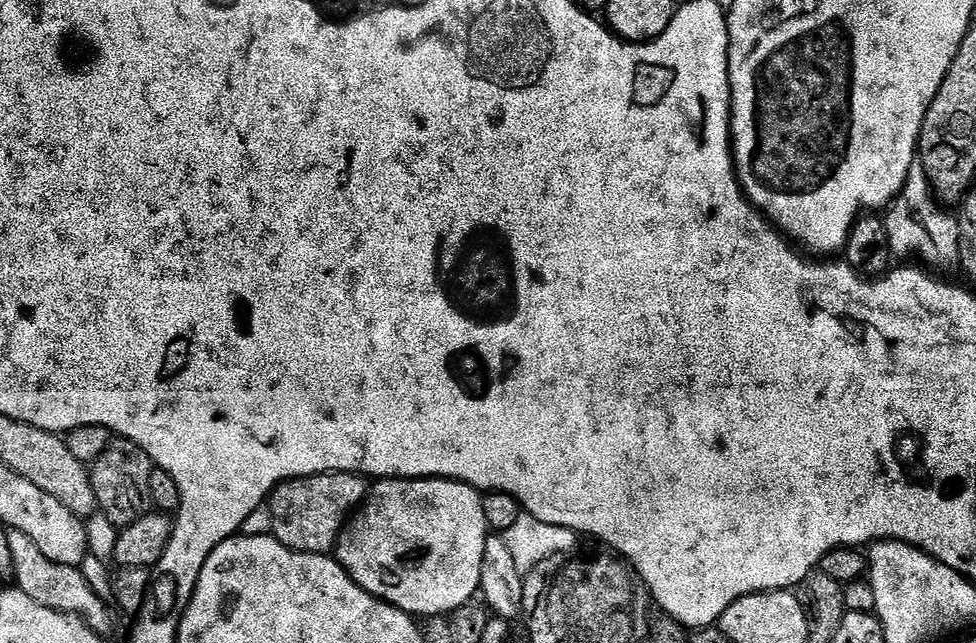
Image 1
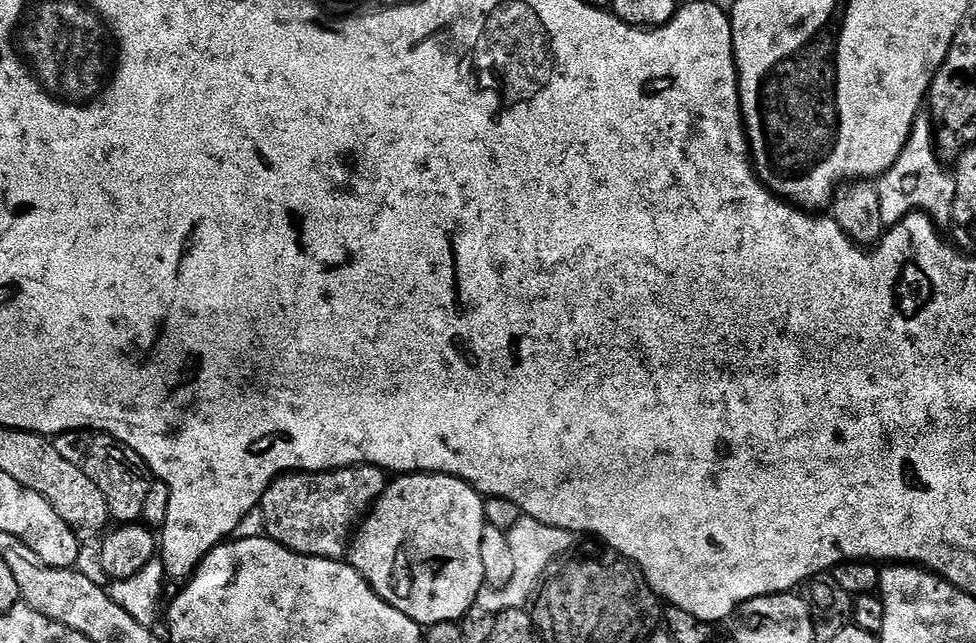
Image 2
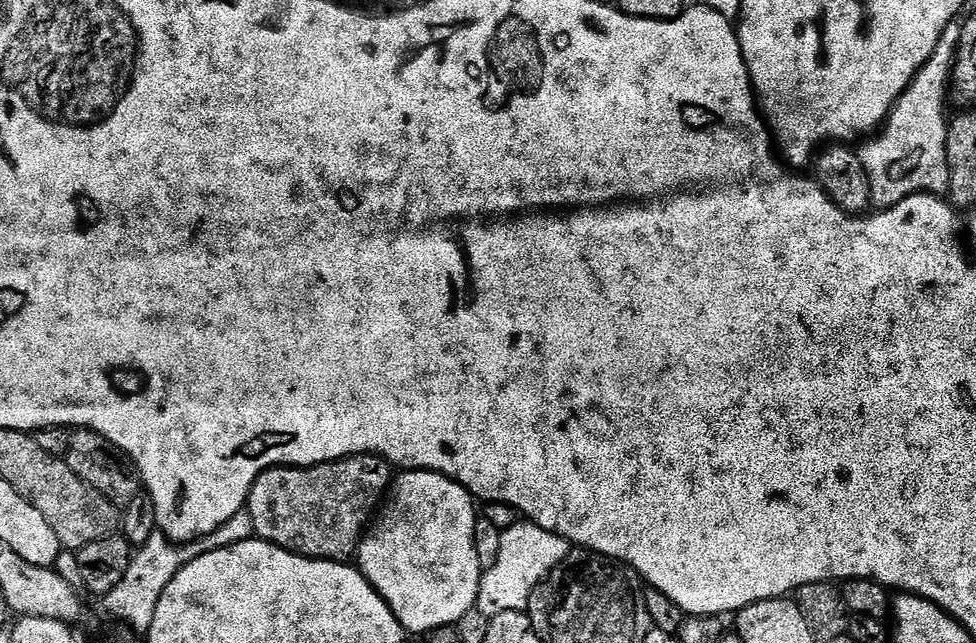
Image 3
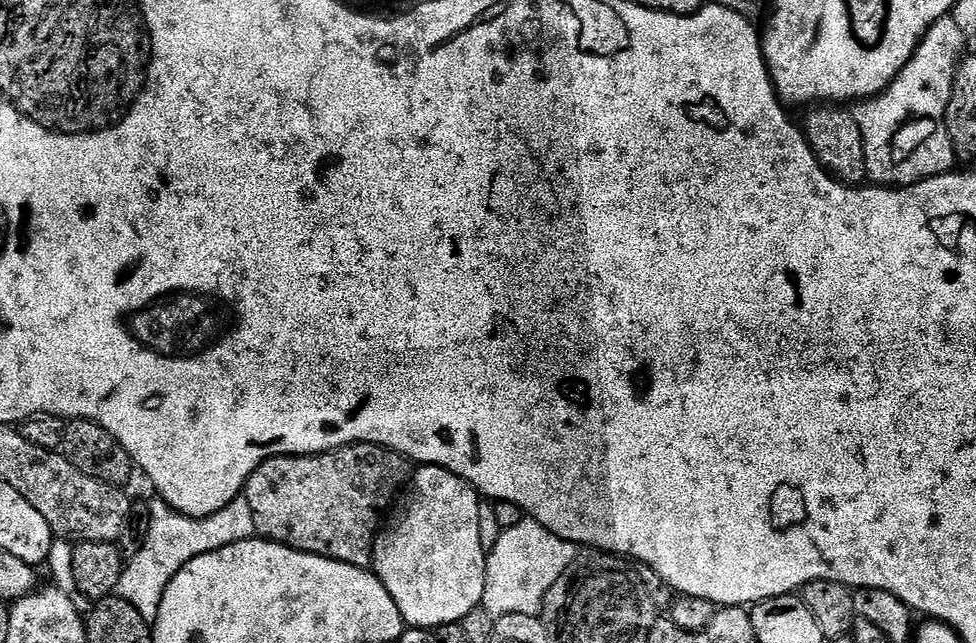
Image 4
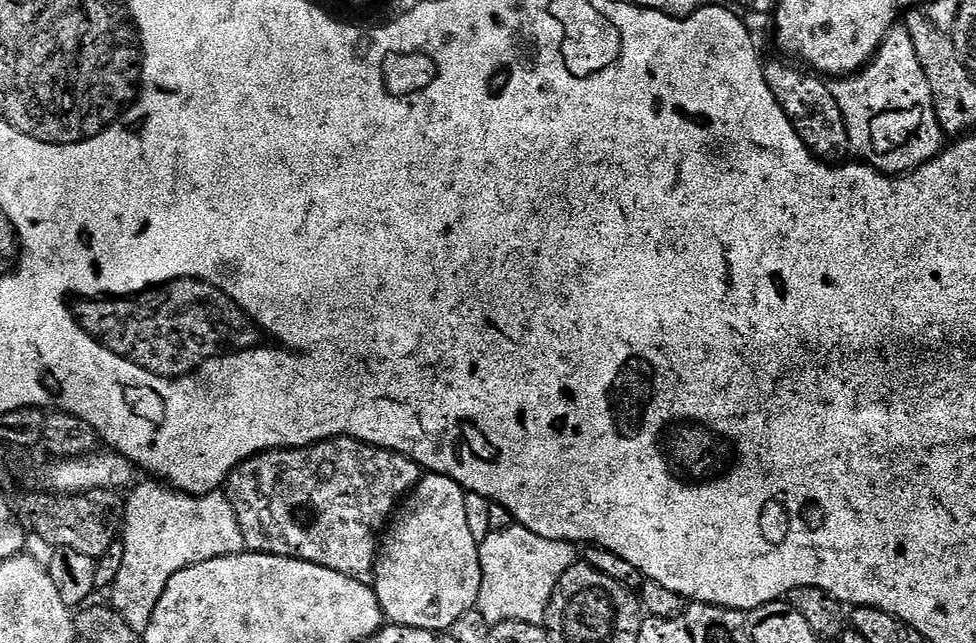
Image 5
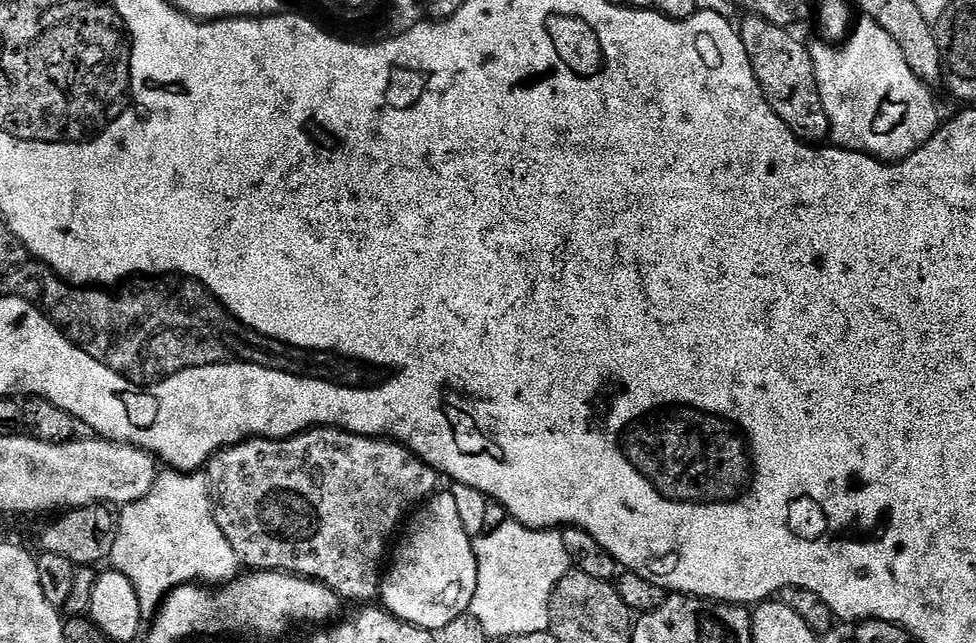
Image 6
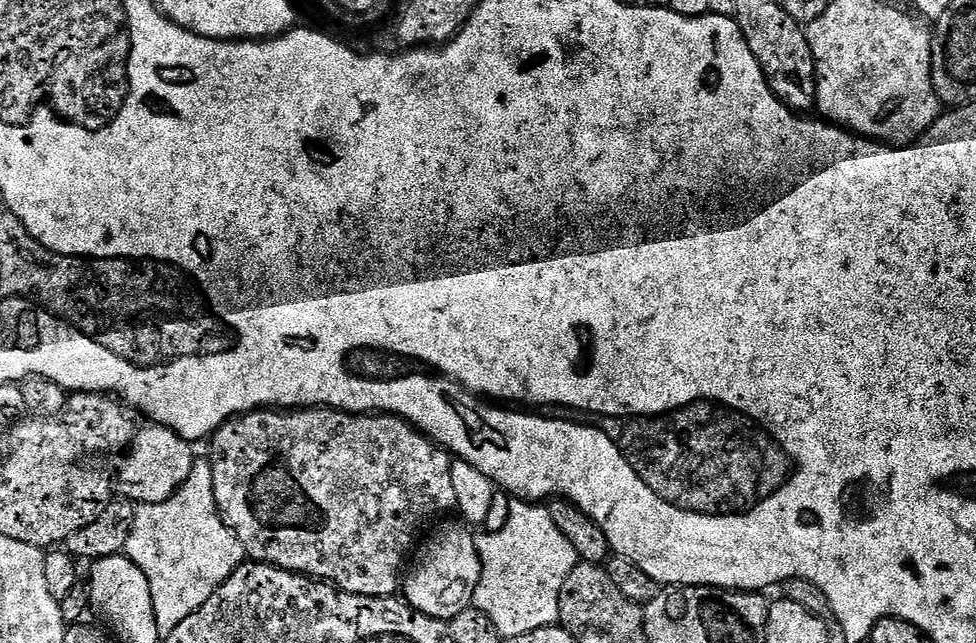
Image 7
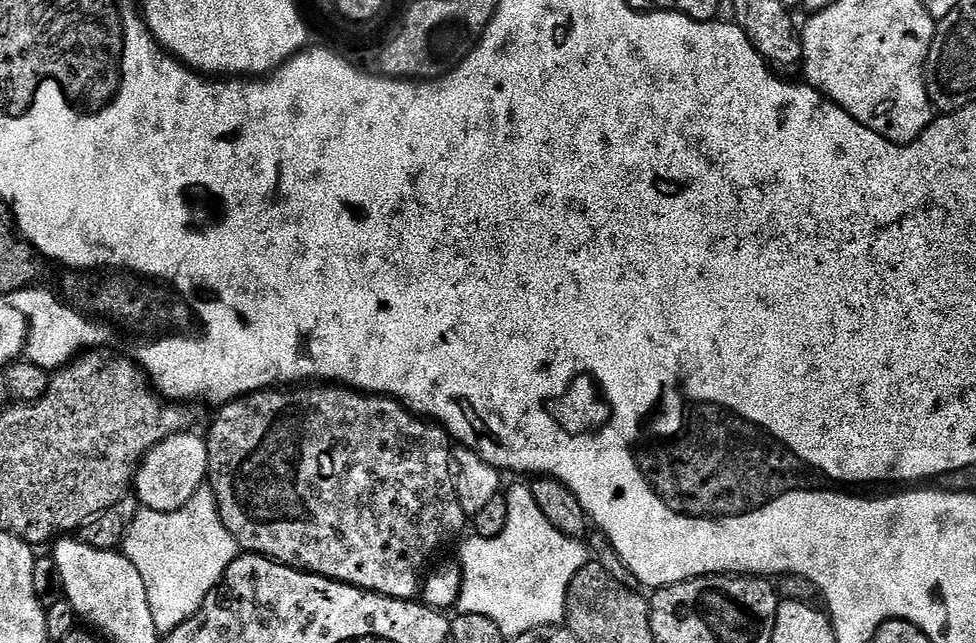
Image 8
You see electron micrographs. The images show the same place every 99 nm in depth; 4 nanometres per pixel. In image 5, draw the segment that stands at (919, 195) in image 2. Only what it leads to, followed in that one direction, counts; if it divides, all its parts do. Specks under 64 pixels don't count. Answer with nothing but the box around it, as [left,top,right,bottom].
[830,27,946,174]

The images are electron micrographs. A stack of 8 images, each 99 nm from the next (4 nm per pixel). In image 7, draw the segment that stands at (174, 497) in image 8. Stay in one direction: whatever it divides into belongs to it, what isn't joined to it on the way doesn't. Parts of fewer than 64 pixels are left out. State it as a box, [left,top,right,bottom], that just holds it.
[114,427,194,505]

